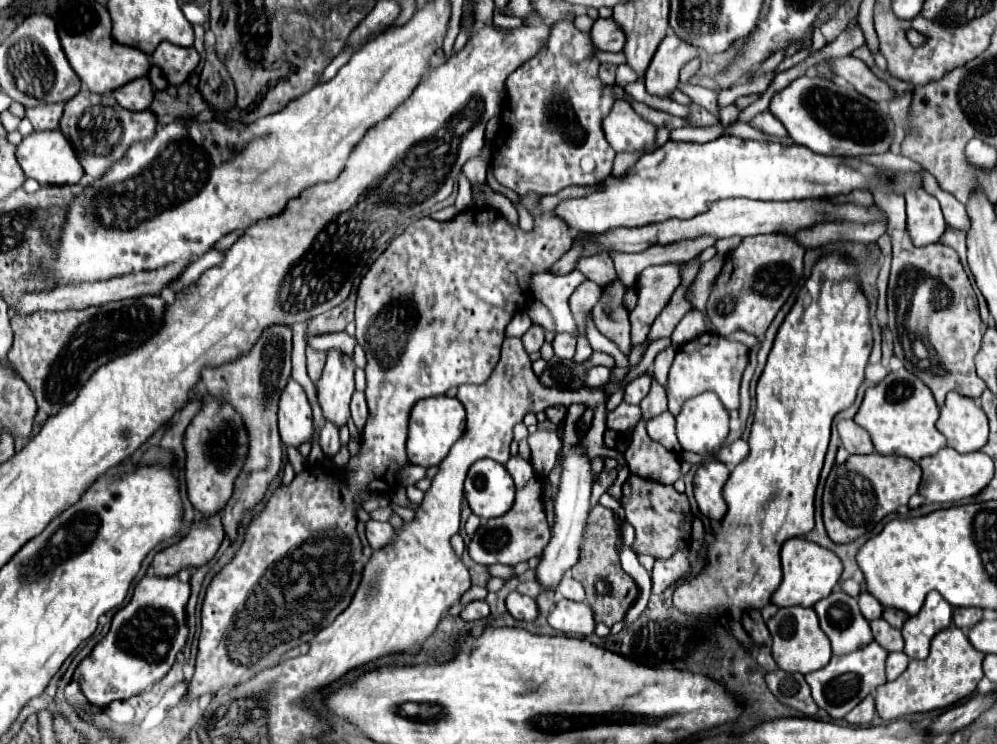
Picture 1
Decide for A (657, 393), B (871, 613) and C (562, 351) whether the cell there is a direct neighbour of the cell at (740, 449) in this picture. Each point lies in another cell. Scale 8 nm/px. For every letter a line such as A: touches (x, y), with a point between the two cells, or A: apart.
A: apart
B: apart
C: apart

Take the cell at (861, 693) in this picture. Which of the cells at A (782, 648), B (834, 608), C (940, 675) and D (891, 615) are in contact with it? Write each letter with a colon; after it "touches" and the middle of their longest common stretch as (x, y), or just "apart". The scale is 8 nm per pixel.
A: touches (820, 668)
B: touches (852, 652)
C: touches (879, 685)
D: apart

